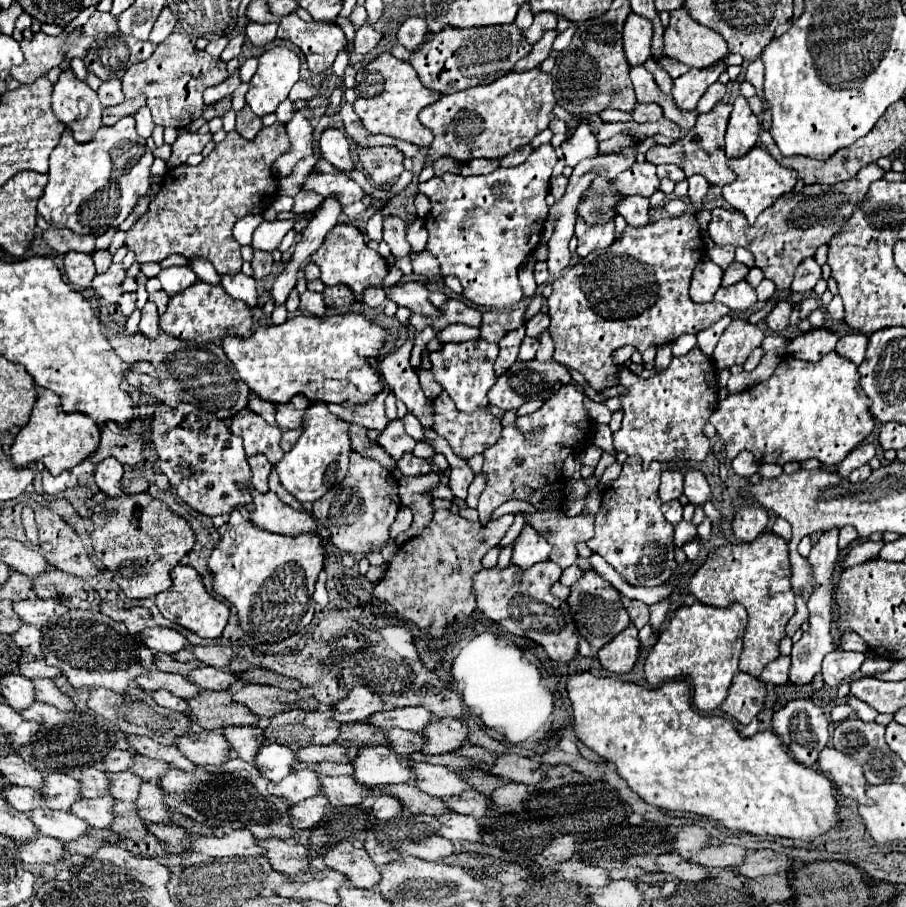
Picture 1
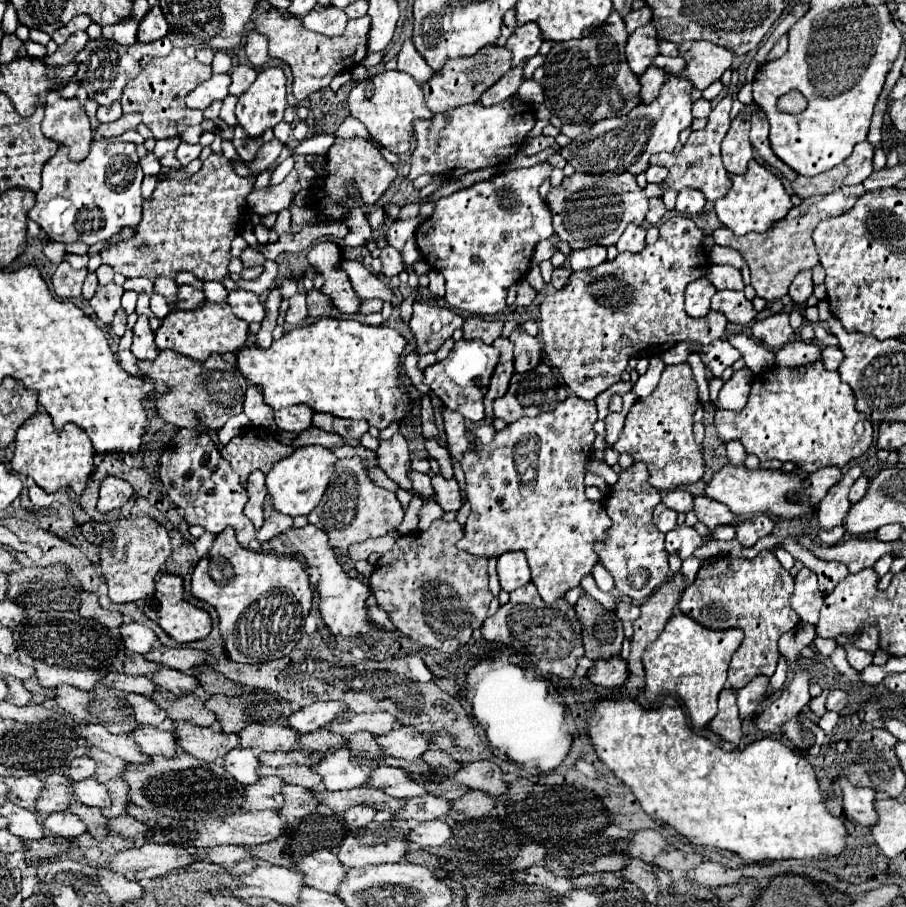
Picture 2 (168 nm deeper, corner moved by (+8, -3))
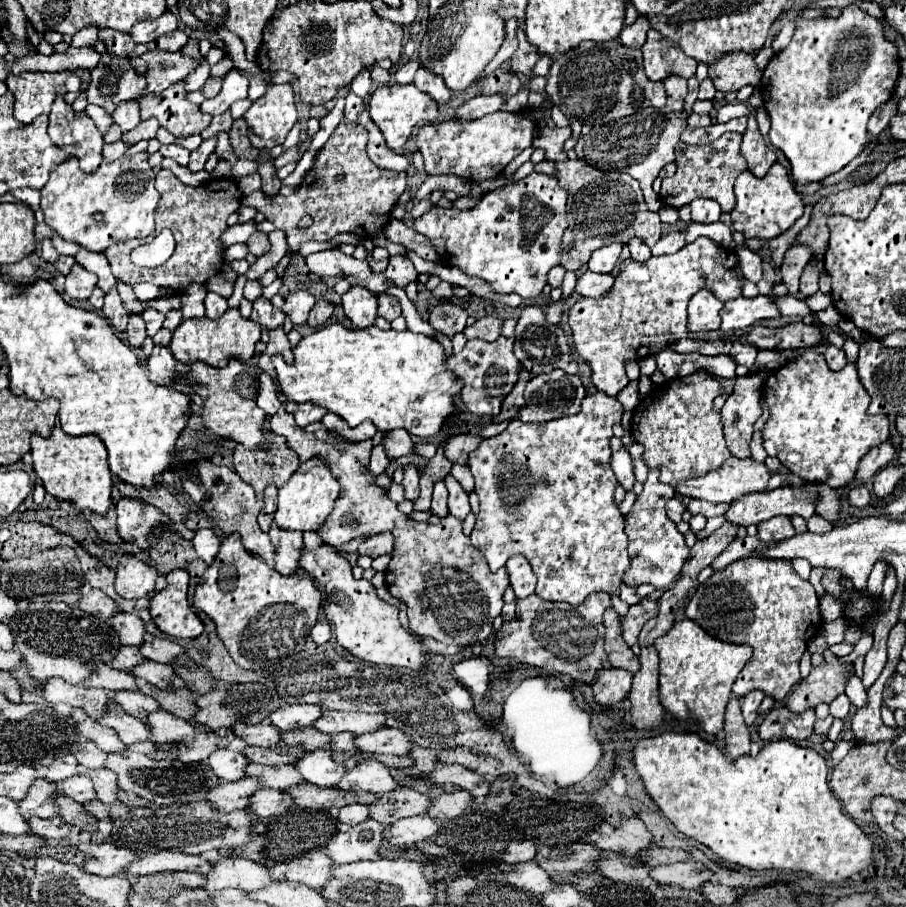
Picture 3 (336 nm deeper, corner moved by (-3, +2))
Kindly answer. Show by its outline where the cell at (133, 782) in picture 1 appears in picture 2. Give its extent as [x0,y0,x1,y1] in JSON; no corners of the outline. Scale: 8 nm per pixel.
[72,779,108,807]

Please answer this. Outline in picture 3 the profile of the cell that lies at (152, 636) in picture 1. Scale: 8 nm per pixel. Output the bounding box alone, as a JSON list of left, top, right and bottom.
[109,612,145,646]

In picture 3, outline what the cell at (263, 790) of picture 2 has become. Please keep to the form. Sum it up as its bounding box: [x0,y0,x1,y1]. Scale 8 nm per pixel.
[207,776,261,812]

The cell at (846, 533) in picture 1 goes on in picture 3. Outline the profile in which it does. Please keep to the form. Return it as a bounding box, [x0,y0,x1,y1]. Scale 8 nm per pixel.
[807,514,835,534]

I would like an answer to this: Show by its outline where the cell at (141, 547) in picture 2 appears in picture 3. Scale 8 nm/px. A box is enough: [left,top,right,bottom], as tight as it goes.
[115,554,159,598]

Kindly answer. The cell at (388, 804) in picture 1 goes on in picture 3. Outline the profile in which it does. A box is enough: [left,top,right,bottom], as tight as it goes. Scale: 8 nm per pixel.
[337,804,369,826]

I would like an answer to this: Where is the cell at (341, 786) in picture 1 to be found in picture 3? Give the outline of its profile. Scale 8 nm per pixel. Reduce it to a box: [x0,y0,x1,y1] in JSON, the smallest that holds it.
[249,788,295,818]

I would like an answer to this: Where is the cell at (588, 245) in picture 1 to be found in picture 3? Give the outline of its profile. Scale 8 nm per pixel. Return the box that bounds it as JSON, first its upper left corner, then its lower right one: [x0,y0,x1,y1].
[587,242,623,274]

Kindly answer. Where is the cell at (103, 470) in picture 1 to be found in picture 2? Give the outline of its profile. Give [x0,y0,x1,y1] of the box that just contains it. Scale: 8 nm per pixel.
[98,477,134,515]

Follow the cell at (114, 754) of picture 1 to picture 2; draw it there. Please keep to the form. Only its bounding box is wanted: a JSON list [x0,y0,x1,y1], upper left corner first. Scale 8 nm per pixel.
[64,757,96,781]

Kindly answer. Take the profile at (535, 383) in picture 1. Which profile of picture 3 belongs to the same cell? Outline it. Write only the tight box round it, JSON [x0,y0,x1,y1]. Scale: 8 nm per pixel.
[519,370,585,422]

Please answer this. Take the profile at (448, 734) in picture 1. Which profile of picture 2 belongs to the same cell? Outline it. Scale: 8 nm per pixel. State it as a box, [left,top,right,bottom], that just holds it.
[376,727,428,759]

